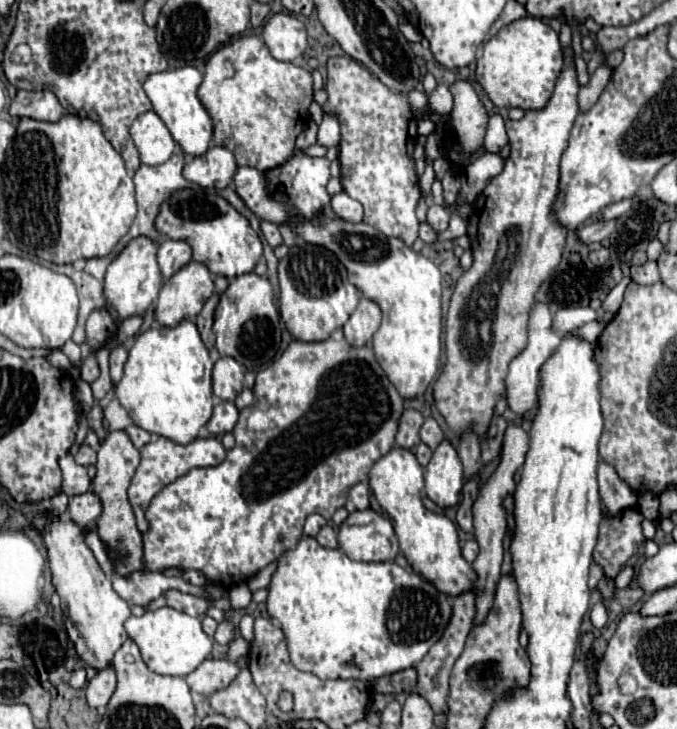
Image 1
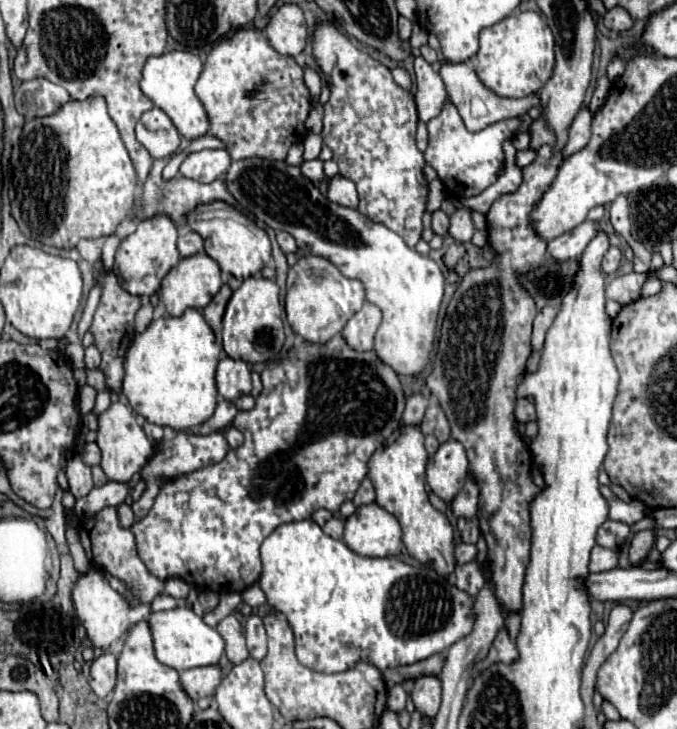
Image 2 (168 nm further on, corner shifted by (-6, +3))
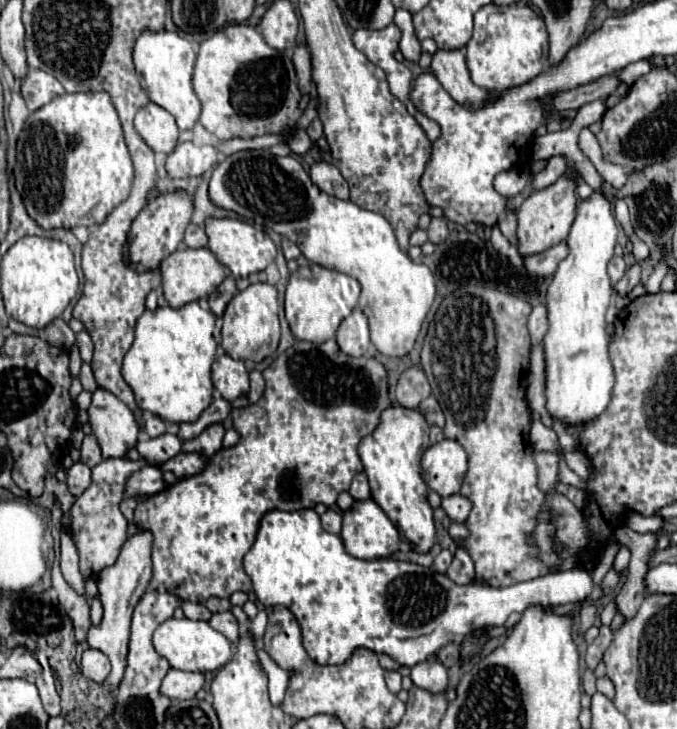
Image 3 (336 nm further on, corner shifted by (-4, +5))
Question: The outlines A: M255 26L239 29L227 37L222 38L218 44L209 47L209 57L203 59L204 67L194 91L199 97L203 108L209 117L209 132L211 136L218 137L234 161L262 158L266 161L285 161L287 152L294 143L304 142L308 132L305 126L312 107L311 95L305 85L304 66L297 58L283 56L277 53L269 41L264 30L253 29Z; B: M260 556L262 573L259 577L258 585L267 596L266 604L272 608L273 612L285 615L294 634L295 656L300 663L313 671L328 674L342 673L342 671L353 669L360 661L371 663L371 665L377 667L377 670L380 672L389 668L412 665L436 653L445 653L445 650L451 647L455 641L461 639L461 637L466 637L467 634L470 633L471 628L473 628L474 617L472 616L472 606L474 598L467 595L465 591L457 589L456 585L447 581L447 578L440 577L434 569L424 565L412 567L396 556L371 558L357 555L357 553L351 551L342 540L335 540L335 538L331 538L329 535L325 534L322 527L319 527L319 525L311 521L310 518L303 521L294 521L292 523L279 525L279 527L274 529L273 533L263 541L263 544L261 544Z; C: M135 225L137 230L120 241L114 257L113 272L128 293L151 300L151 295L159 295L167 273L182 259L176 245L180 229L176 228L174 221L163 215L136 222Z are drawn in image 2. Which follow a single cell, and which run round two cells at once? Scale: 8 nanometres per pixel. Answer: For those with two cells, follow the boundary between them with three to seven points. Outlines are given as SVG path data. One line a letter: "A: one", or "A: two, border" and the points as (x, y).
A: one
B: one
C: one

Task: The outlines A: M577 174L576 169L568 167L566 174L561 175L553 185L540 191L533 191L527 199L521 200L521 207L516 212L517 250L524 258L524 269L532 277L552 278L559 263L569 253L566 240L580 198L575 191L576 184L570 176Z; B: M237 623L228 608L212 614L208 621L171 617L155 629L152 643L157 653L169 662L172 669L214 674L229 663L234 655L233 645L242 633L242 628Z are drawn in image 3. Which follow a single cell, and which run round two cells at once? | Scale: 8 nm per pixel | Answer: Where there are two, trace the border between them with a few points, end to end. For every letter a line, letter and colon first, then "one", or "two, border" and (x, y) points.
A: two, border (565, 241), (563, 240), (541, 252), (524, 258)
B: two, border (207, 622), (220, 632), (233, 644)

